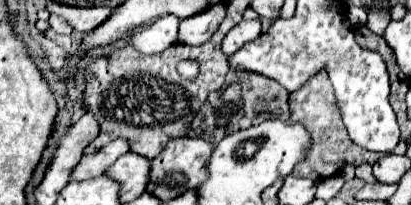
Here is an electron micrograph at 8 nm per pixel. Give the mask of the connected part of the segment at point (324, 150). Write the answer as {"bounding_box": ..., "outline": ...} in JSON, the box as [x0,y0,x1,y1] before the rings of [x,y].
{"bounding_box":[289,71,381,181],"outline":[[[319,71],[315,77],[311,77],[301,89],[293,91],[289,97],[289,109],[291,109],[291,121],[299,121],[305,125],[305,129],[311,133],[313,143],[311,143],[311,151],[307,155],[307,159],[303,163],[299,163],[293,169],[293,177],[307,177],[313,181],[321,181],[327,179],[331,175],[337,175],[341,171],[343,161],[351,163],[351,165],[361,165],[361,163],[375,163],[381,155],[373,153],[373,151],[365,151],[361,147],[357,147],[357,143],[353,143],[345,131],[343,119],[337,111],[335,105],[335,97],[333,97],[333,87],[329,81],[327,71]]]}

